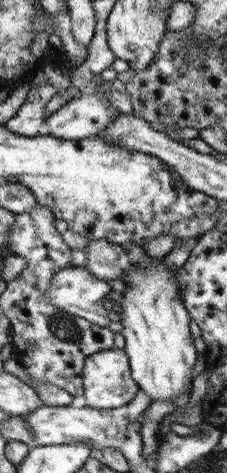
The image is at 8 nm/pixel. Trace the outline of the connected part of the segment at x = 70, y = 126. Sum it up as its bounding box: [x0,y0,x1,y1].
[45,88,119,140]

